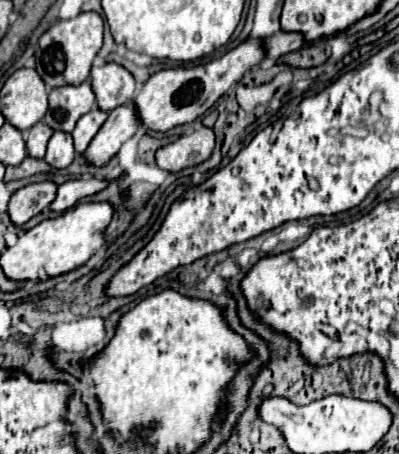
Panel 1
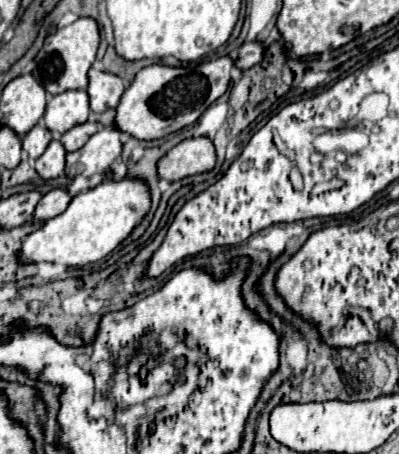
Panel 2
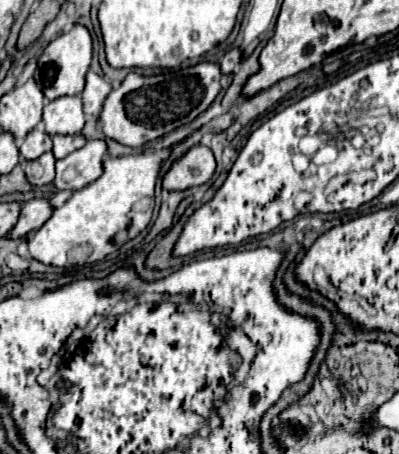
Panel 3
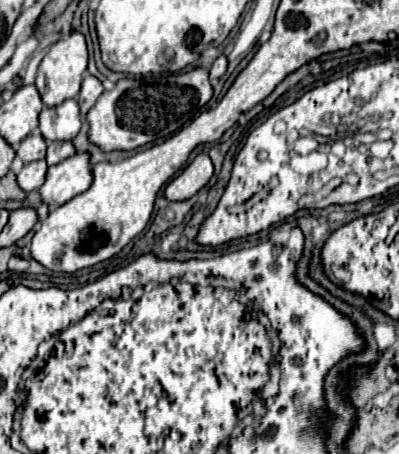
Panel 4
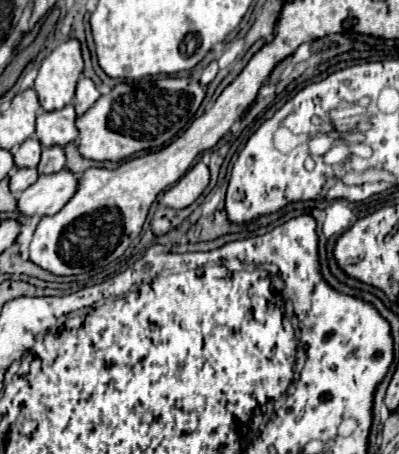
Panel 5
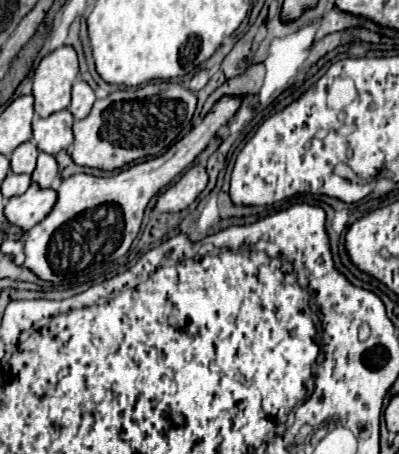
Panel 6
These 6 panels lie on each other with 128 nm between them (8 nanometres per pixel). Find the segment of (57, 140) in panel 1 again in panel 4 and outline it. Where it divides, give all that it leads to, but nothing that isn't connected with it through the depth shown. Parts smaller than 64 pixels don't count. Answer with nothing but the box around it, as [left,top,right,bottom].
[18,160,48,192]

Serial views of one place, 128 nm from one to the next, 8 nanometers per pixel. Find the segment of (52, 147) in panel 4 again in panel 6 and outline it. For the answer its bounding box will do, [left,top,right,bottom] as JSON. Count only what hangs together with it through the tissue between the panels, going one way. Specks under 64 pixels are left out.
[32,152,58,188]

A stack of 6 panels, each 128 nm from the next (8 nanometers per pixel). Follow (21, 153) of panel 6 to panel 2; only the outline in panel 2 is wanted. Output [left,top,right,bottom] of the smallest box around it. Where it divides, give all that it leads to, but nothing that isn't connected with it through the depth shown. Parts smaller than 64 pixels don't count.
[22,126,52,160]

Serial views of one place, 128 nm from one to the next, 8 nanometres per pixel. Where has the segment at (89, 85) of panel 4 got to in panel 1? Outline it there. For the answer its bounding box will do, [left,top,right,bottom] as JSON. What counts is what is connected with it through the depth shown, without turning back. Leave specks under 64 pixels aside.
[90,62,136,112]

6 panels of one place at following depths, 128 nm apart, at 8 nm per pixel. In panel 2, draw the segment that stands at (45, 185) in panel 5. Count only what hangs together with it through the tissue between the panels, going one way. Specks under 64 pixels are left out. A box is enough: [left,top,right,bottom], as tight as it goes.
[66,124,122,178]

